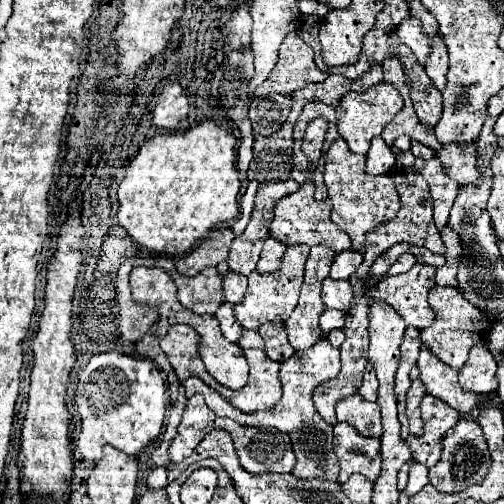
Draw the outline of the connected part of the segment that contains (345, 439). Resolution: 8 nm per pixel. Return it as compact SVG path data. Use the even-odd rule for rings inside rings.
M350 424L334 426L334 452L340 458L340 482L348 480L348 474L364 474L368 480L376 480L380 474L380 440L360 436Z

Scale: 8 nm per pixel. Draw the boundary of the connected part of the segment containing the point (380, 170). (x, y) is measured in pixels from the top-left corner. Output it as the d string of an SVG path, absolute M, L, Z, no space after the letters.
M376 136L372 140L370 152L366 158L368 158L366 172L370 172L370 174L388 174L390 168L394 166L394 152L390 150L390 146L386 146L382 136Z

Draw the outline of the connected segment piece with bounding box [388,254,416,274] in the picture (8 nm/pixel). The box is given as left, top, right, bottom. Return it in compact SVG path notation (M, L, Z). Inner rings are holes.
M402 254L402 256L400 256L400 260L392 264L392 268L388 270L388 274L400 274L400 272L410 270L413 266L413 261L416 261L416 258L411 254Z

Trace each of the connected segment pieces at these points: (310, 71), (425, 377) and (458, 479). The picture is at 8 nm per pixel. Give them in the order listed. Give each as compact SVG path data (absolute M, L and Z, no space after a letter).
M294 32L286 36L280 46L280 58L270 76L254 90L256 96L266 96L270 92L290 94L310 82L322 82L324 72L314 64L312 48L298 38Z
M420 348L418 368L426 392L440 398L460 414L470 414L472 410L484 408L488 404L488 396L464 392L458 384L458 370L440 362L428 348Z
M460 418L456 422L456 426L450 428L450 432L444 436L442 444L444 444L444 450L442 450L438 464L434 468L430 468L430 484L436 490L452 494L452 492L470 488L474 484L480 484L484 480L484 476L488 474L488 468L490 468L490 452L486 446L484 432L476 420Z

